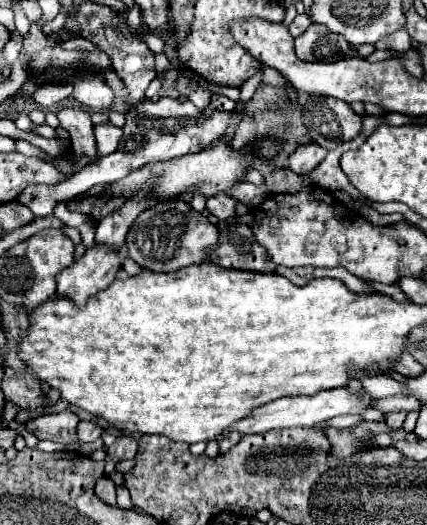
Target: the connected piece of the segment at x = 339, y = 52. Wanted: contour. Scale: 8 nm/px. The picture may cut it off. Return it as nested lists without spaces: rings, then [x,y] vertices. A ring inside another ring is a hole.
[[[311,23],[311,27],[295,39],[295,53],[301,61],[333,63],[347,57],[349,43],[325,25]]]

